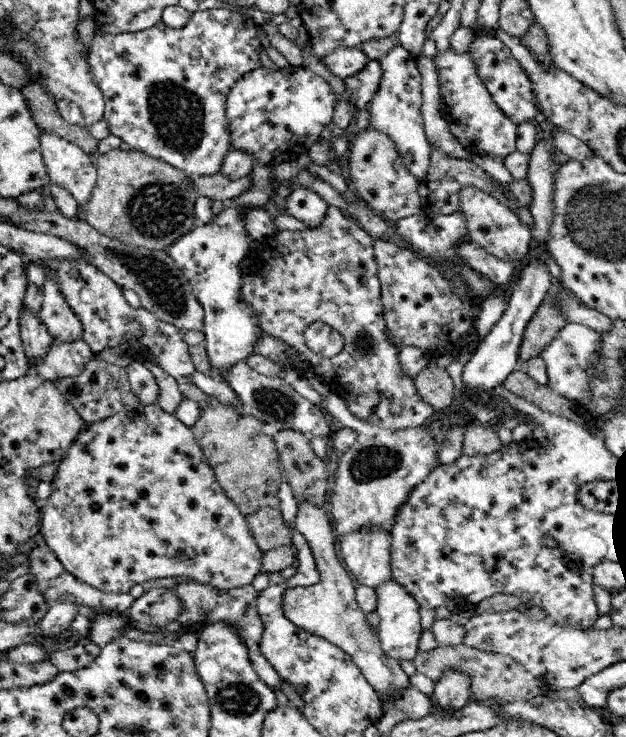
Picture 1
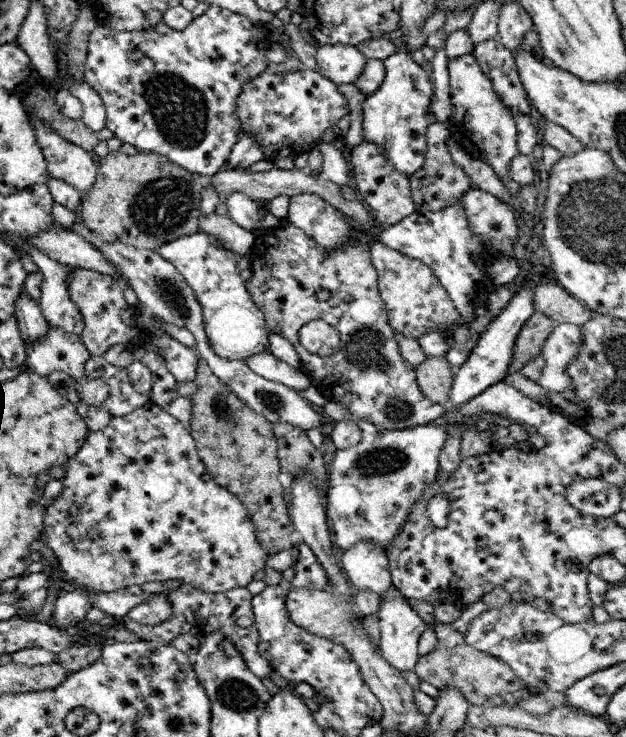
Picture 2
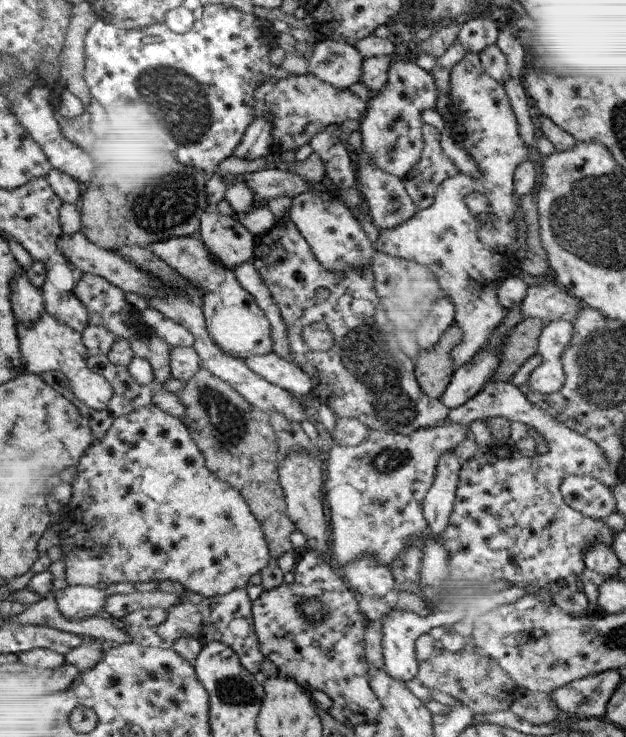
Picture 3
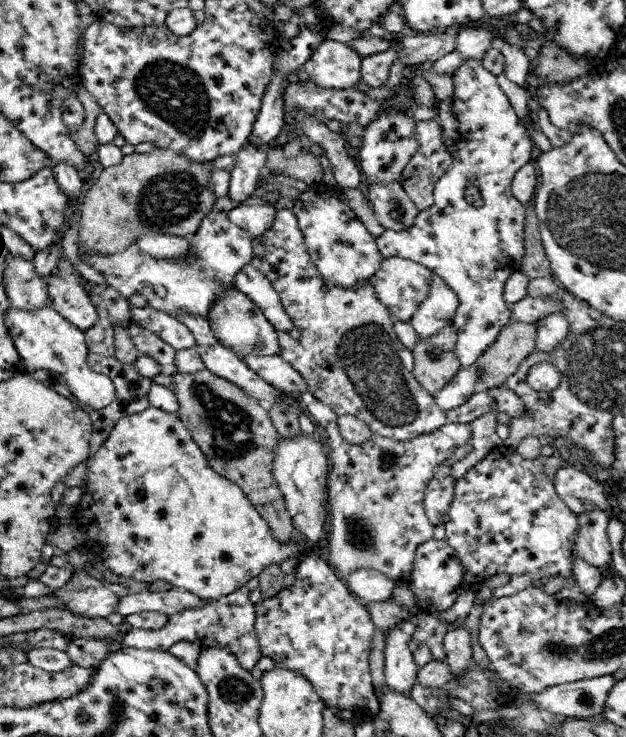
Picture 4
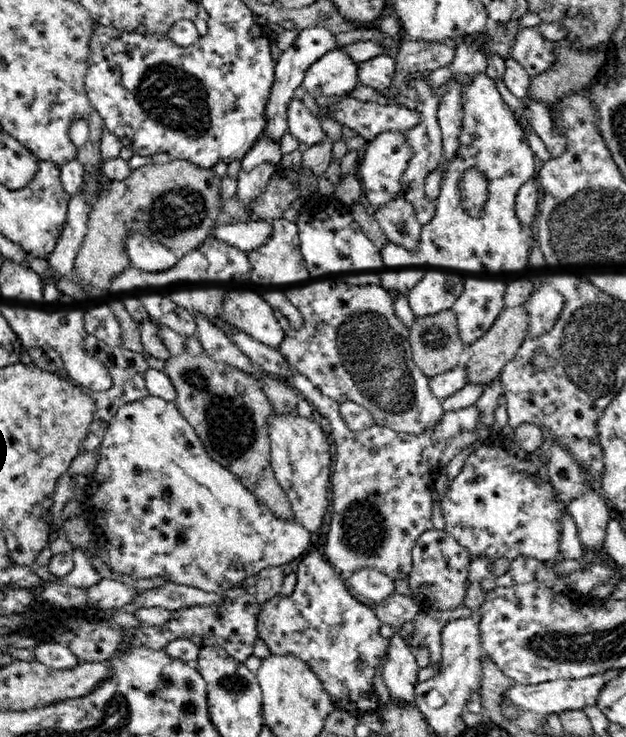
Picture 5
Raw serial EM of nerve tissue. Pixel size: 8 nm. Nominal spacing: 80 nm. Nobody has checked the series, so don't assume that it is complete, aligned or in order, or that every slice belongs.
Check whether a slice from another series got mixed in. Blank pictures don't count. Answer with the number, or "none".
none

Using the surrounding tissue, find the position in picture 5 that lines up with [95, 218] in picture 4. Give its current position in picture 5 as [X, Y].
[96, 233]

